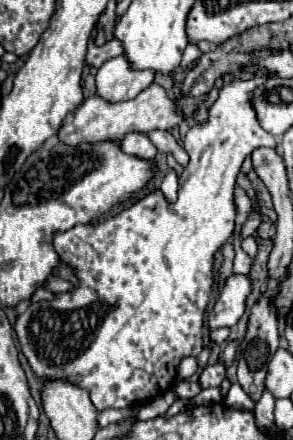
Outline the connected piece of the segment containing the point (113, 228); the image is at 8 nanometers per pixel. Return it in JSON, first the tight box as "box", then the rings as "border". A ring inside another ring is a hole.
{"box":[16,72,276,412],"border":[[[256,72],[254,76],[250,78],[242,78],[242,76],[234,76],[226,86],[220,88],[220,94],[216,98],[216,102],[210,106],[208,110],[208,120],[190,128],[190,132],[186,134],[184,138],[184,150],[188,152],[190,156],[190,162],[188,166],[184,168],[182,176],[180,176],[180,190],[178,190],[178,200],[176,204],[168,204],[162,196],[162,192],[152,192],[148,194],[146,198],[138,200],[134,206],[122,210],[120,214],[116,214],[114,218],[110,220],[104,220],[100,224],[78,224],[66,232],[60,232],[56,234],[54,238],[54,248],[58,250],[62,262],[68,262],[78,278],[80,278],[80,284],[76,286],[74,292],[68,292],[68,294],[58,294],[52,302],[38,302],[36,304],[30,304],[16,320],[16,334],[18,334],[18,340],[22,344],[22,352],[24,356],[28,358],[34,374],[44,380],[44,378],[66,378],[82,388],[86,388],[90,392],[90,400],[94,402],[94,406],[102,412],[104,408],[126,408],[130,404],[142,404],[142,402],[148,402],[150,398],[170,390],[174,386],[174,382],[178,380],[176,376],[176,366],[178,362],[182,360],[182,356],[198,356],[200,350],[202,350],[202,324],[204,324],[204,310],[210,302],[210,292],[212,292],[212,262],[214,262],[214,252],[228,240],[228,236],[234,232],[234,218],[236,218],[236,208],[234,208],[234,184],[236,184],[236,176],[240,172],[240,166],[244,162],[246,156],[250,156],[256,148],[260,146],[276,146],[276,138],[272,134],[268,134],[260,122],[258,122],[258,116],[256,116],[256,110],[254,110],[254,92],[256,88],[260,88],[262,84],[266,82],[266,78]]]}

